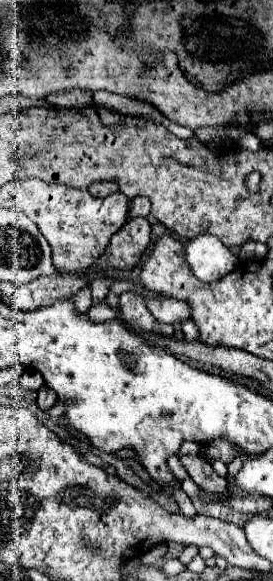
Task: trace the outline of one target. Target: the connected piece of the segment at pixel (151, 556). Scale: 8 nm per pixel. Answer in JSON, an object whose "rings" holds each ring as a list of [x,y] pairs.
{"rings":[[[166,544],[154,546],[152,550],[148,550],[146,554],[140,556],[140,562],[142,562],[142,564],[154,564],[154,562],[158,562],[162,556],[166,556],[166,552],[168,552],[168,546],[166,546]]]}

